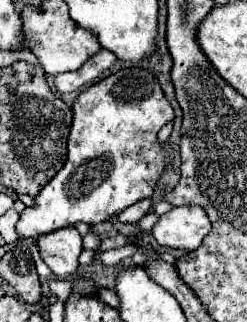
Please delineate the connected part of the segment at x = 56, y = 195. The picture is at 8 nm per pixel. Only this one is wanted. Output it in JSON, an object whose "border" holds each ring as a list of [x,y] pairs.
{"border":[[[125,67],[125,69],[119,69],[117,73],[105,77],[105,79],[101,79],[101,81],[89,85],[89,87],[85,87],[85,89],[77,95],[77,99],[73,101],[71,111],[73,111],[73,121],[71,121],[71,131],[69,131],[69,137],[67,137],[67,163],[65,163],[63,169],[39,191],[39,195],[37,195],[35,201],[33,201],[33,205],[27,207],[27,209],[21,213],[21,219],[19,219],[19,223],[17,223],[17,233],[19,233],[21,237],[25,237],[25,239],[37,239],[37,237],[41,237],[43,233],[51,233],[51,231],[55,231],[55,229],[63,229],[63,227],[67,227],[67,225],[75,225],[77,221],[83,221],[83,223],[109,221],[109,217],[113,217],[113,215],[117,215],[119,211],[127,209],[127,207],[133,205],[135,201],[141,201],[143,197],[151,197],[153,191],[155,191],[155,185],[157,185],[157,181],[159,181],[159,177],[161,177],[161,173],[163,173],[163,169],[165,169],[163,149],[161,149],[161,145],[159,145],[159,141],[157,141],[157,133],[159,133],[159,129],[161,129],[163,125],[167,125],[167,123],[173,121],[173,109],[171,109],[169,101],[165,99],[159,81],[157,81],[155,75],[149,73],[147,69],[141,69],[141,67]]]}

